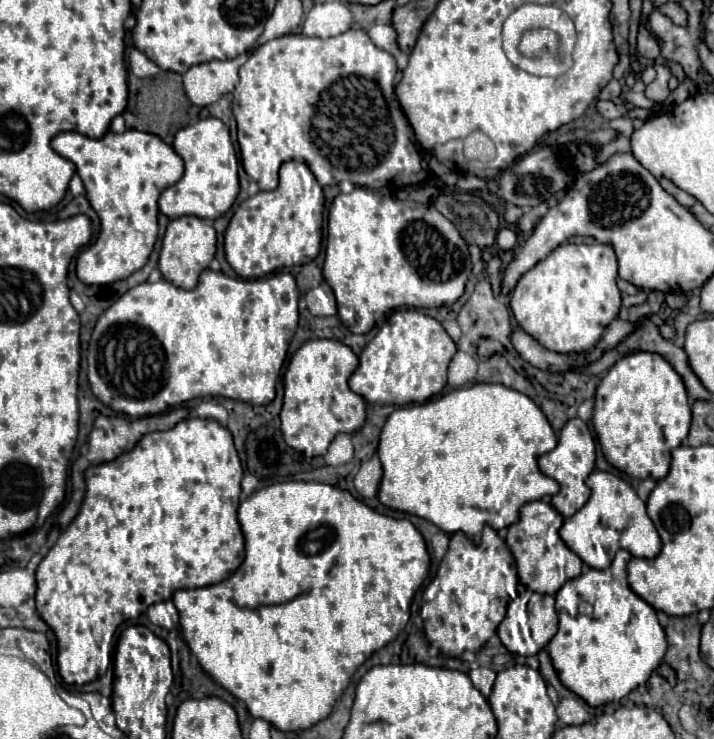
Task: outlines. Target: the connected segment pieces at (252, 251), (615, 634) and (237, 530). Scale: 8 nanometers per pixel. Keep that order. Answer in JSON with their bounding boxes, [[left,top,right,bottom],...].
[[225,161,323,279],[549,549,667,707],[35,417,245,686]]

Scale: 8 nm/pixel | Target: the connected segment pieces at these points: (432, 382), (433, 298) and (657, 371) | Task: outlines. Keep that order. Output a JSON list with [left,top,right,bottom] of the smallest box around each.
[[349,309,457,403],[323,182,471,333],[593,351,691,481]]

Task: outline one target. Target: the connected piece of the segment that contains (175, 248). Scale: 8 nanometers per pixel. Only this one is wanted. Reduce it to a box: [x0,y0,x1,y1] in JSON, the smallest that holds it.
[159,217,217,289]

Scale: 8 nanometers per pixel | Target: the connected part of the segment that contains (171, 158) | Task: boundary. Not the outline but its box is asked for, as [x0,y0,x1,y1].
[51,129,183,285]

